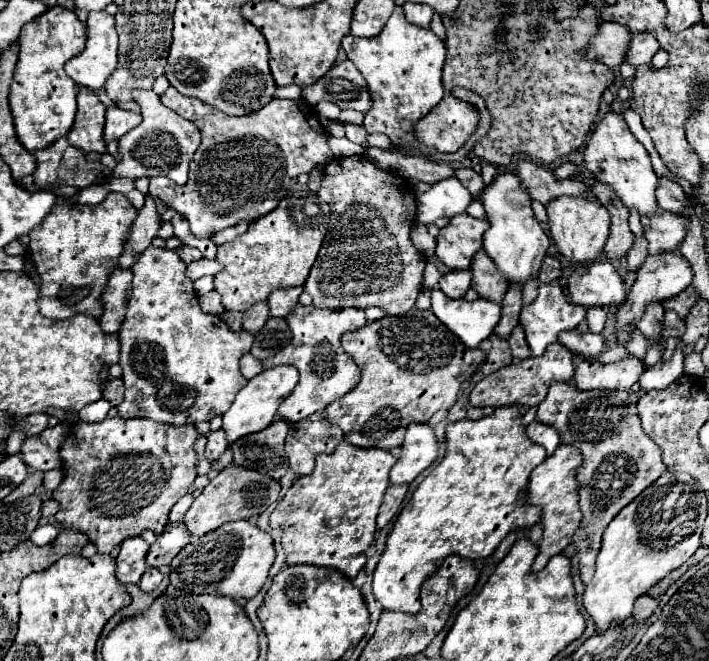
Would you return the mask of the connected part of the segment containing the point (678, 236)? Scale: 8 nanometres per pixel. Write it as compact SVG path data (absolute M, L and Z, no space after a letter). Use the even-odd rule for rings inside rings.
M661 211L657 217L641 217L645 239L649 241L649 253L671 253L687 235L689 217L673 217L673 213Z

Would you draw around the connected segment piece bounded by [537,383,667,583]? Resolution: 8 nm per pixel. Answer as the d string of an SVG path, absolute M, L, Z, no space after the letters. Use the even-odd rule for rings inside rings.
M557 383L537 409L537 421L551 425L559 433L561 443L575 445L583 455L583 463L577 467L583 521L573 535L583 583L595 573L595 559L607 525L641 493L641 489L647 489L667 471L661 461L661 449L657 449L655 441L649 439L641 427L635 403L637 395L631 391L579 393L573 383Z

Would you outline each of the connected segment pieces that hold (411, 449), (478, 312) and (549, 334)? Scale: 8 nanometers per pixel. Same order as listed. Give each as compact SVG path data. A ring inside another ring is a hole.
M411 423L401 445L401 457L393 465L389 479L395 485L411 483L421 471L425 471L437 459L437 437L429 423Z
M439 287L431 293L431 311L441 323L451 329L467 347L479 347L487 339L501 317L501 305L493 301L477 299L473 303L465 299L449 299Z
M559 279L557 281L551 281L551 283L545 283L545 285L539 285L537 299L529 307L523 307L521 319L519 319L519 323L525 329L527 343L531 347L531 357L543 355L543 351L547 349L547 345L551 345L551 343L555 343L559 339L559 333L573 331L579 323L585 321L585 315L587 315L587 309L585 307L573 305L573 303L567 301L565 289L561 287L561 281Z

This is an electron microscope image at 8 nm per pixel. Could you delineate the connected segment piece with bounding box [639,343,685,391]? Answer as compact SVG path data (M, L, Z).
M681 343L677 345L675 353L673 353L673 359L669 363L663 363L659 361L655 367L647 367L643 373L641 373L641 387L645 391L653 391L653 389L667 389L673 381L677 381L681 375L683 375L683 351L681 351Z

